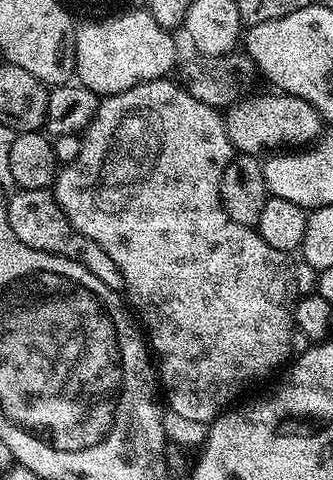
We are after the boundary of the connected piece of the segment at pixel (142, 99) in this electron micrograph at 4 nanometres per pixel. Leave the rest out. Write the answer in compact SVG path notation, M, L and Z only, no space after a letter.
M159 78L153 82L143 82L126 92L118 92L100 98L100 106L87 130L83 131L80 139L80 151L75 160L61 165L54 183L54 193L62 212L70 220L72 227L78 233L94 240L102 252L107 252L110 260L118 264L122 272L126 298L134 307L135 313L144 317L148 325L147 341L153 355L160 357L158 362L158 378L162 383L162 390L168 393L167 409L178 412L178 416L186 416L186 420L198 420L205 424L212 423L219 414L233 405L232 402L251 382L267 376L271 370L276 370L284 361L289 361L292 354L290 336L294 329L292 311L296 305L298 294L293 278L293 263L289 255L278 252L262 240L251 226L243 226L230 216L226 216L226 208L220 199L220 185L222 172L226 172L226 164L234 156L232 141L228 138L226 118L217 107L202 104L202 100L194 100L190 92L184 90L179 81Z

